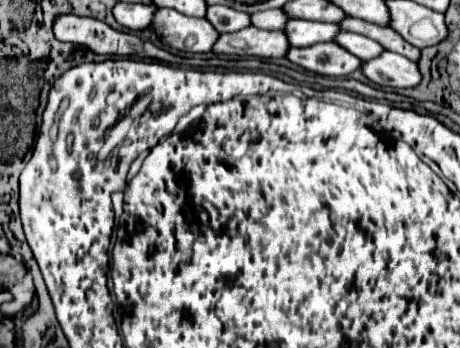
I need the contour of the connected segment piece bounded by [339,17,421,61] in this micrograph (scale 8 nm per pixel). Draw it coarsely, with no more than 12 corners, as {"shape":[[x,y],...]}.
{"shape":[[343,19],[339,27],[377,41],[383,49],[411,61],[419,49],[411,47],[389,27],[363,19]]}

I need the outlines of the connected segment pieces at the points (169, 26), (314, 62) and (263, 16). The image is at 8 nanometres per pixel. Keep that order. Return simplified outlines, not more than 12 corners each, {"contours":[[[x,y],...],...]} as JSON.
{"contours":[[[167,7],[151,27],[163,45],[207,53],[219,37],[205,19]],[[337,43],[289,47],[285,57],[325,77],[357,71],[357,59]],[[279,9],[252,14],[259,29],[283,29],[289,17]]]}

